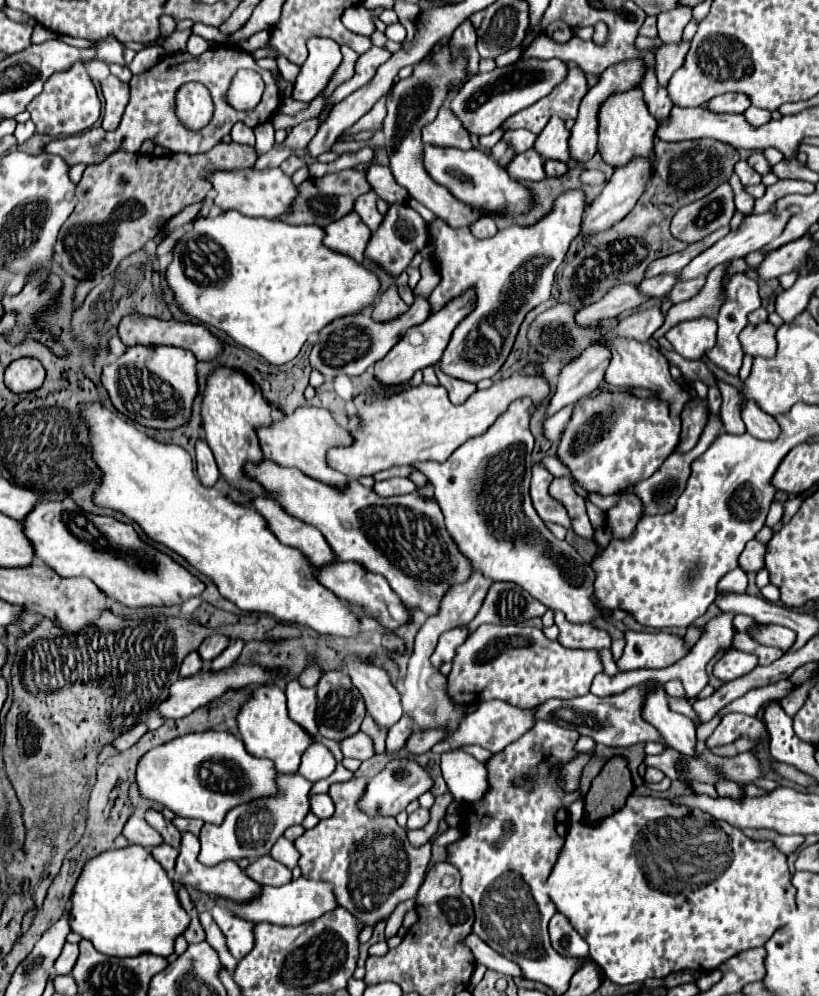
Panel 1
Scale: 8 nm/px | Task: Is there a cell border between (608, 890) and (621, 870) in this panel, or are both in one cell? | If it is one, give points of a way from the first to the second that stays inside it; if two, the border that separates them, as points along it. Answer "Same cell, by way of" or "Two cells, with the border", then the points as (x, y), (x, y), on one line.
Same cell, by way of (621, 882)

